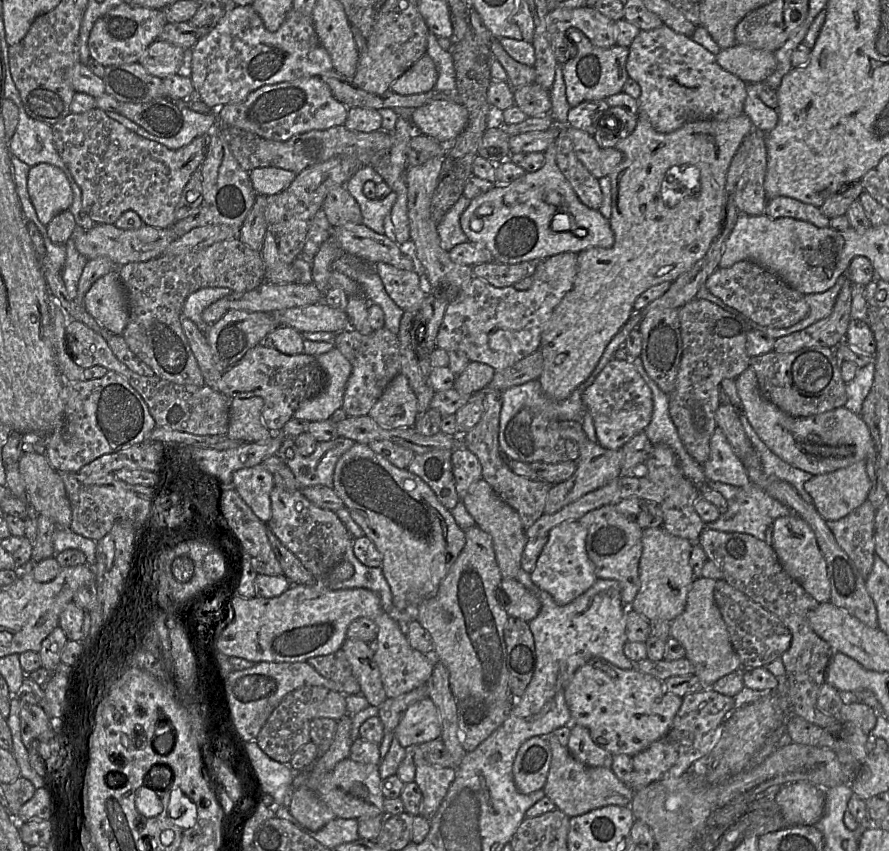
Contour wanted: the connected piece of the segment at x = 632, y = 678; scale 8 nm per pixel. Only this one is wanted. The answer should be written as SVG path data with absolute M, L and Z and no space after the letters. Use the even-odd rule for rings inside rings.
M593 658L581 666L565 689L571 723L589 730L594 743L613 755L630 757L647 749L670 729L682 698L668 692L659 679L640 670L621 669Z

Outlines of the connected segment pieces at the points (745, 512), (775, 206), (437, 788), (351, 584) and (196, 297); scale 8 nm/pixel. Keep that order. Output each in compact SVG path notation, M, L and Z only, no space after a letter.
M709 481L706 484L709 488L720 492L727 501L726 512L720 514L717 520L705 524L706 528L722 532L745 533L764 541L767 528L778 517L788 516L793 513L788 506L769 496L753 482L742 487L716 481Z
M785 196L767 200L764 214L772 219L790 217L807 221L818 228L828 227L830 221L818 207Z
M417 765L414 782L422 792L420 815L431 819L456 775L454 767Z
M350 536L345 559L353 566L354 574L346 580L333 582L328 586L333 590L366 588L374 591L380 598L382 609L392 614L393 596L381 567L368 567L362 564L353 552L352 544L356 538Z
M225 287L201 288L190 294L184 301L181 315L192 320L204 332L208 329L202 319L202 312L215 301L233 293Z

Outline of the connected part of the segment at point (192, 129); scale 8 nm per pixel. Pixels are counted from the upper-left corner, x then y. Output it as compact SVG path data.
M176 104L181 111L182 126L179 132L172 137L159 137L150 134L143 127L117 112L105 111L105 113L108 117L121 123L129 130L150 141L162 144L171 150L178 150L191 143L195 138L206 136L215 126L218 125L218 120L215 114L194 111L184 104Z

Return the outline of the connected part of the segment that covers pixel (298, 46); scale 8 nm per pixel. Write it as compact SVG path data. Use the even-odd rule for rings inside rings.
M251 4L236 6L227 13L207 36L184 53L184 72L194 86L194 98L212 110L243 101L252 91L266 85L318 76L330 87L333 96L348 108L415 109L437 100L437 89L414 95L399 95L391 90L374 94L358 88L351 78L336 73L328 51L315 31L312 15L306 16L293 7L277 31L268 31Z

